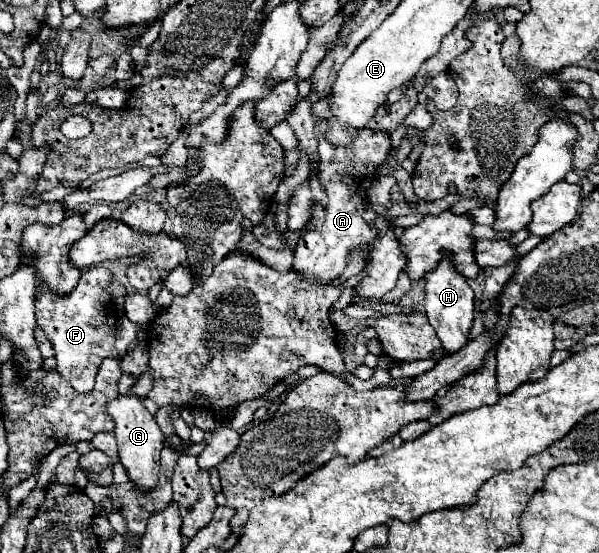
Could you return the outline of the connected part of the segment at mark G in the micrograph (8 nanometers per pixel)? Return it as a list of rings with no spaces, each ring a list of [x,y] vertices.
[[[121,395],[107,405],[109,415],[115,421],[115,439],[119,447],[119,461],[125,467],[129,481],[135,485],[139,493],[151,493],[157,487],[159,479],[159,453],[163,449],[163,433],[155,421],[155,417],[143,407],[141,397]]]

